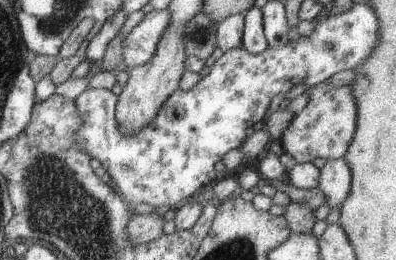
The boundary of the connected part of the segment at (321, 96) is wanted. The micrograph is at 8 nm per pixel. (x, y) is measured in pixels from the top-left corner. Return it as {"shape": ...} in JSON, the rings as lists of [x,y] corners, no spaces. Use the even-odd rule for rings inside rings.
{"shape":[[[322,81],[307,88],[307,104],[292,117],[280,136],[282,152],[298,164],[311,163],[314,158],[331,161],[343,158],[348,150],[356,126],[356,100],[350,85],[332,86]]]}

